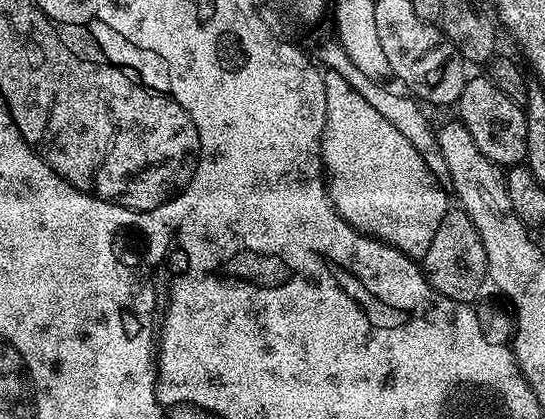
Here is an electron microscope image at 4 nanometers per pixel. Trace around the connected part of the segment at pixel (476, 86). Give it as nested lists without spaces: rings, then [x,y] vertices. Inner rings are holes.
[[[472,75],[467,81],[465,90],[461,90],[461,98],[457,105],[458,123],[462,124],[469,134],[473,134],[473,142],[477,142],[477,150],[485,154],[492,162],[500,166],[519,166],[527,158],[527,135],[525,134],[525,111],[514,104],[486,75]]]

